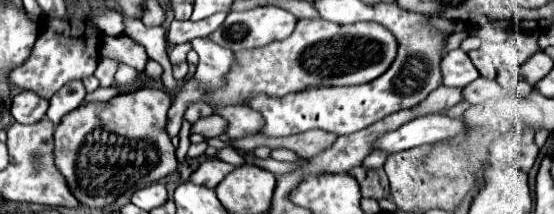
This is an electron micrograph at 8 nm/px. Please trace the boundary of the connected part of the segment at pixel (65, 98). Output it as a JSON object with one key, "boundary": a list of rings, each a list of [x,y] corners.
{"boundary":[[[72,80],[72,84],[64,84],[64,88],[60,88],[60,92],[56,92],[56,96],[52,96],[50,100],[48,118],[54,124],[58,124],[64,114],[72,112],[82,104],[84,96],[86,96],[86,88],[80,80]]]}

